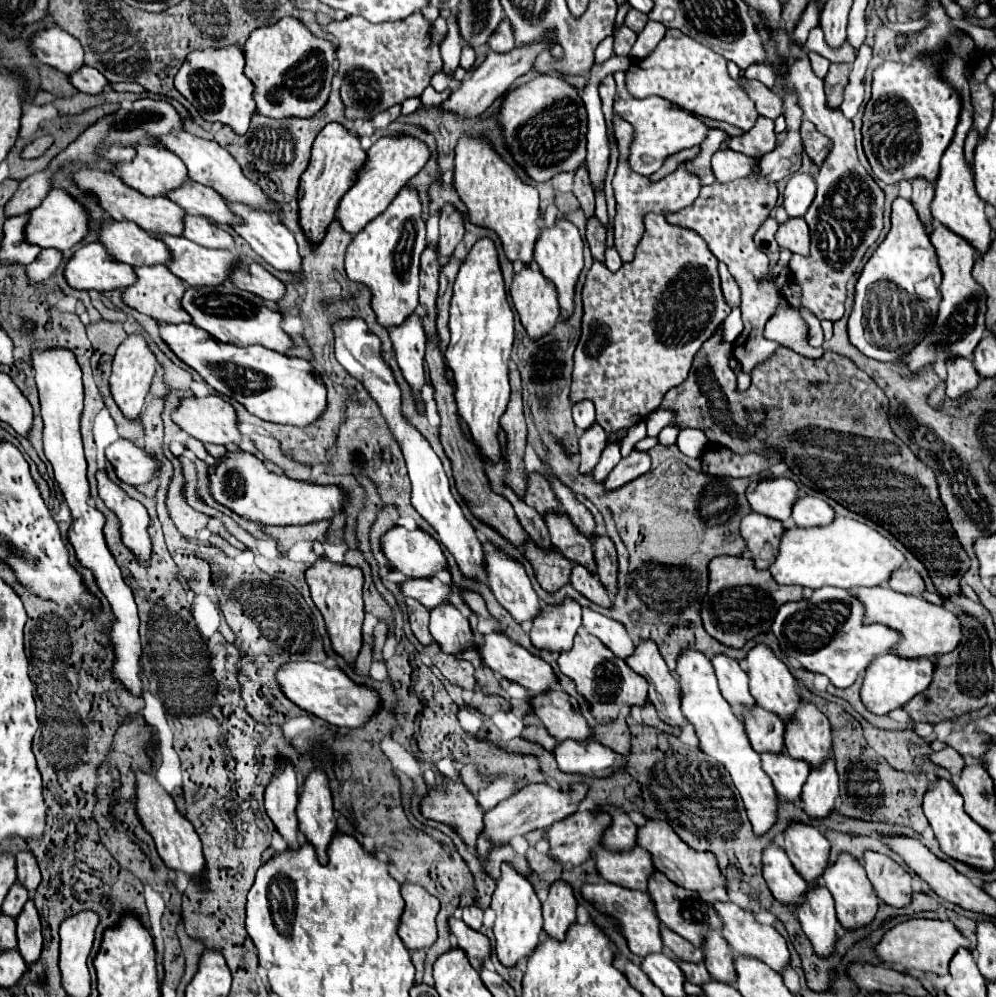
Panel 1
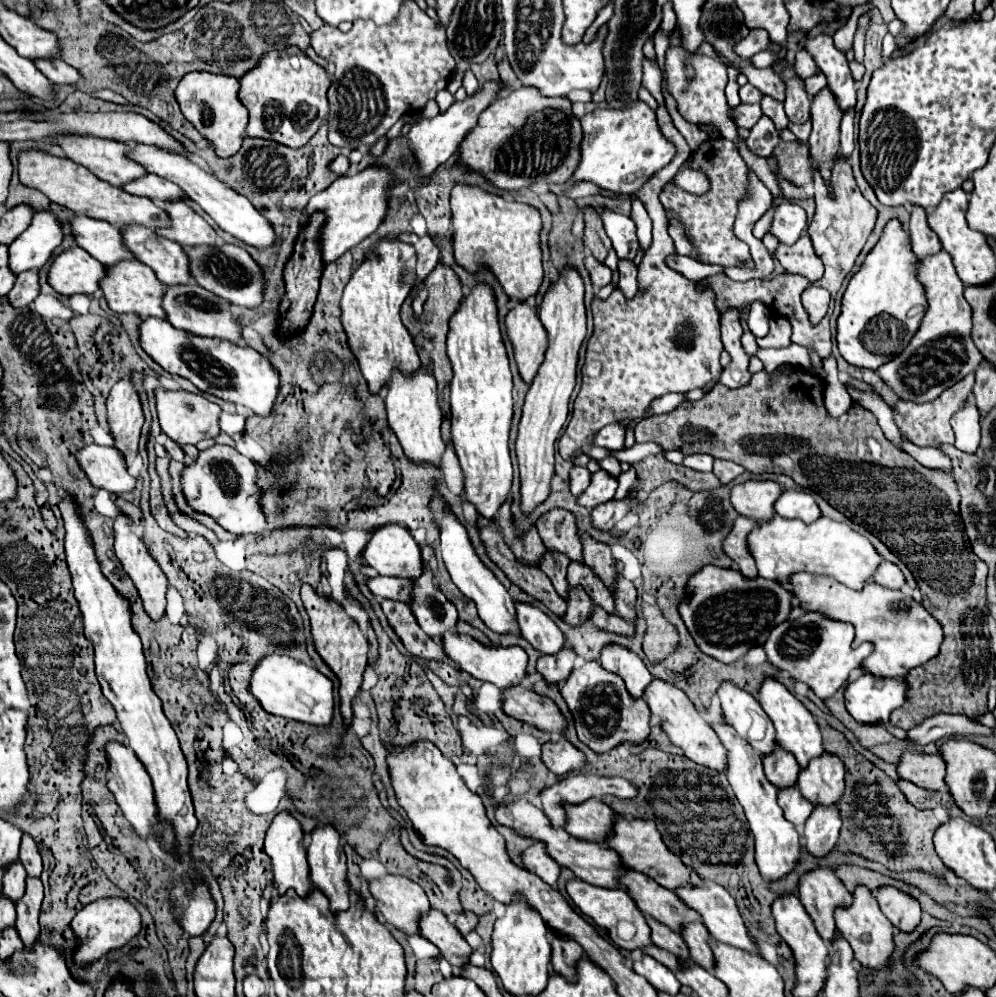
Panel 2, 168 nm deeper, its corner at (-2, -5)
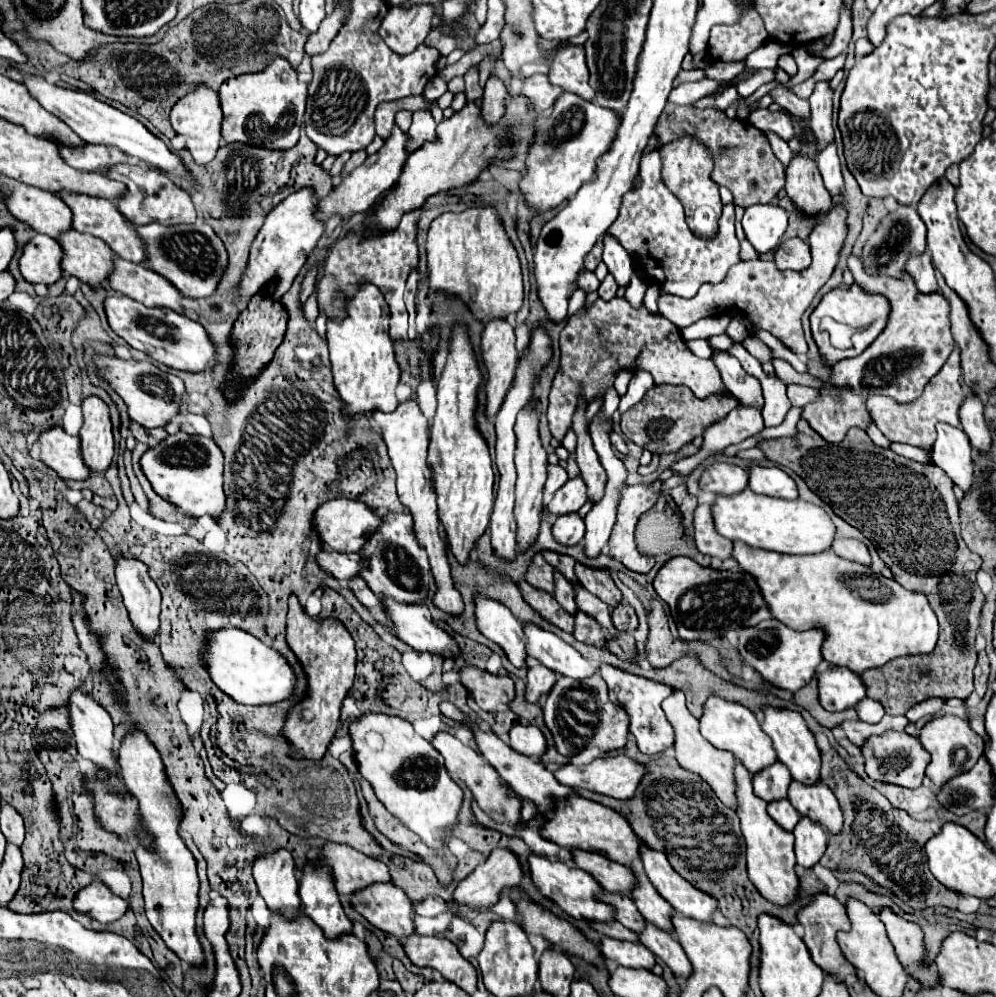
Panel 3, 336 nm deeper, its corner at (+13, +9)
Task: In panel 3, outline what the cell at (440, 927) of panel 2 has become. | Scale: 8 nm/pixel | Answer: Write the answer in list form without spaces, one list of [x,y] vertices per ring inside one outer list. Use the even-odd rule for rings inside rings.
[[[377,882],[361,890],[361,894],[353,894],[349,900],[351,906],[375,928],[405,938],[413,934],[413,904],[407,894],[393,884]]]

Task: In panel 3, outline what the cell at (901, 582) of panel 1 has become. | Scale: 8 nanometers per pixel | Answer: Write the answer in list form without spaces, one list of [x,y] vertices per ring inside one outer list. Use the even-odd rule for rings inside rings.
[[[835,538],[831,550],[837,556],[841,556],[841,558],[847,558],[847,560],[853,560],[853,562],[859,562],[859,564],[865,564],[865,566],[871,564],[869,550],[859,540],[853,540],[853,538]]]

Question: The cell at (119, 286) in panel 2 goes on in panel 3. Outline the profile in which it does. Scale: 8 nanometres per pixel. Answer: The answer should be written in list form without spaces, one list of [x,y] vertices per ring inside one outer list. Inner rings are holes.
[[[77,230],[61,234],[57,242],[63,248],[63,272],[91,286],[101,286],[107,282],[107,276],[113,270],[115,254],[113,250],[109,250],[109,246],[105,246],[105,242]]]

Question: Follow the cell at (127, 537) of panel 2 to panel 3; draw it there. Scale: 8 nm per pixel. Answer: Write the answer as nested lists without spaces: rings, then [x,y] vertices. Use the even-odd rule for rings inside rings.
[[[117,560],[117,586],[123,594],[123,602],[129,612],[129,620],[135,630],[141,630],[149,642],[159,632],[161,594],[155,582],[149,578],[147,568],[139,560]]]

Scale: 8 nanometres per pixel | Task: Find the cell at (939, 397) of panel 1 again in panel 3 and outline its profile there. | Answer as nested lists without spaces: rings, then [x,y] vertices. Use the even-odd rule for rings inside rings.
[[[951,354],[943,368],[939,370],[937,378],[933,378],[927,386],[925,392],[919,400],[911,404],[897,404],[887,396],[871,396],[867,400],[869,412],[873,416],[875,426],[891,440],[891,442],[901,442],[901,444],[911,444],[923,450],[931,450],[933,438],[935,438],[935,426],[937,422],[945,422],[949,426],[959,426],[959,408],[961,402],[965,400],[965,390],[961,384],[961,362],[959,354]]]

